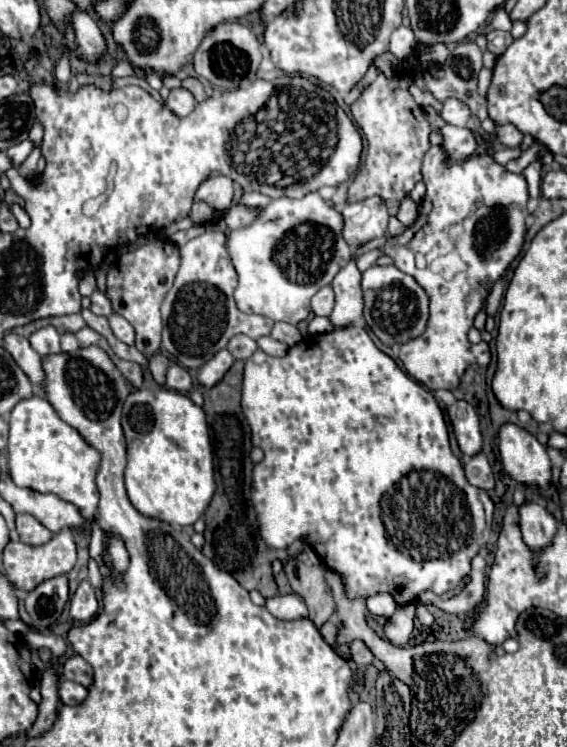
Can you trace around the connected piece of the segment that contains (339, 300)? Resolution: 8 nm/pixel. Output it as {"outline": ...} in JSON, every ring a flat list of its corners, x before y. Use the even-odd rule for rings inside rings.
{"outline":[[351,259,333,279,331,287,335,291,335,307,329,319,335,327,347,327,363,313,363,293,361,293,361,273]]}

